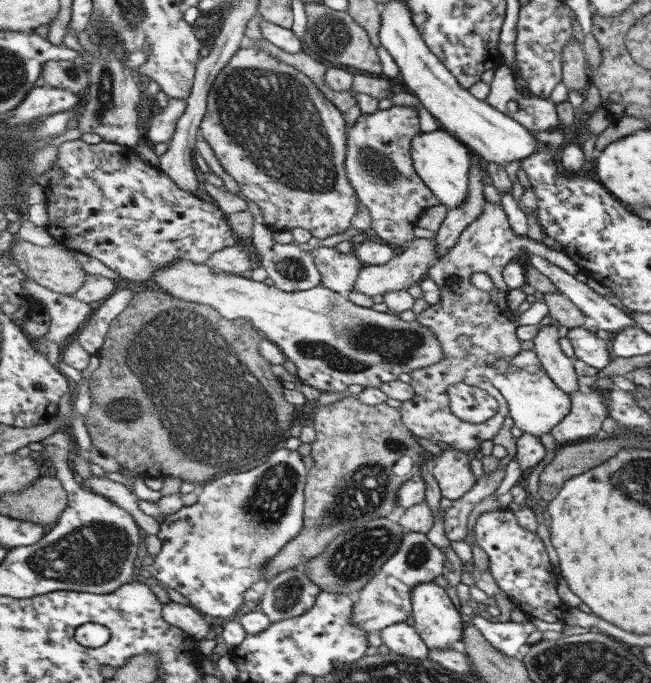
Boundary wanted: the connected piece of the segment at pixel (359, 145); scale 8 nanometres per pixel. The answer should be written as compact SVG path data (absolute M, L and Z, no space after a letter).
M395 105L385 110L377 109L371 115L361 115L355 126L349 129L349 155L346 158L349 180L352 180L358 198L371 214L371 228L377 234L376 239L392 246L401 246L400 250L411 246L416 239L413 230L426 209L442 203L419 176L412 158L413 139L421 132L418 108Z

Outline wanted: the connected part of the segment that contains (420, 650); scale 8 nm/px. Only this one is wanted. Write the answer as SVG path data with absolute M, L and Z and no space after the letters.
M398 622L381 631L382 642L393 652L416 659L429 659L430 648L414 626Z

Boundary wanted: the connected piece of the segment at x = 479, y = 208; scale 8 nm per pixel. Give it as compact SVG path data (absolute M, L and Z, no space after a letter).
M474 154L470 170L470 191L465 204L451 209L441 228L435 235L440 258L449 254L457 244L462 232L473 224L482 214L486 205L485 185L489 176L486 171L486 162L481 156Z

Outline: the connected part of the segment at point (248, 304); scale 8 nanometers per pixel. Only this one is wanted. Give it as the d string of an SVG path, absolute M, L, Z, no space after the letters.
M187 259L174 260L169 266L156 270L154 282L175 298L215 307L215 310L231 320L249 319L282 350L287 360L295 364L304 389L337 393L346 392L353 385L380 387L385 382L398 380L401 374L410 375L433 364L441 364L445 358L438 336L416 319L407 322L390 311L377 312L370 307L357 306L344 294L323 284L304 291L285 292L274 285L267 286L263 281L256 282L241 275L223 273L209 263L199 264Z

